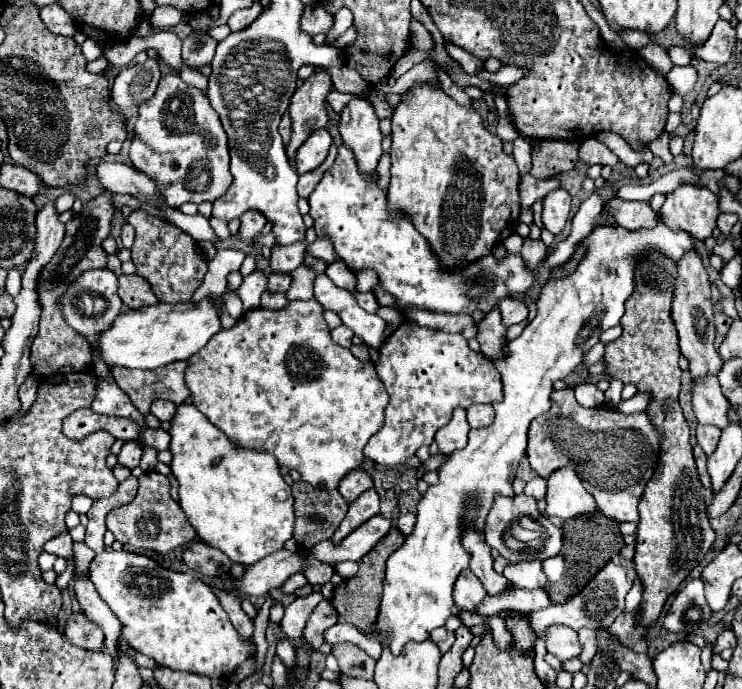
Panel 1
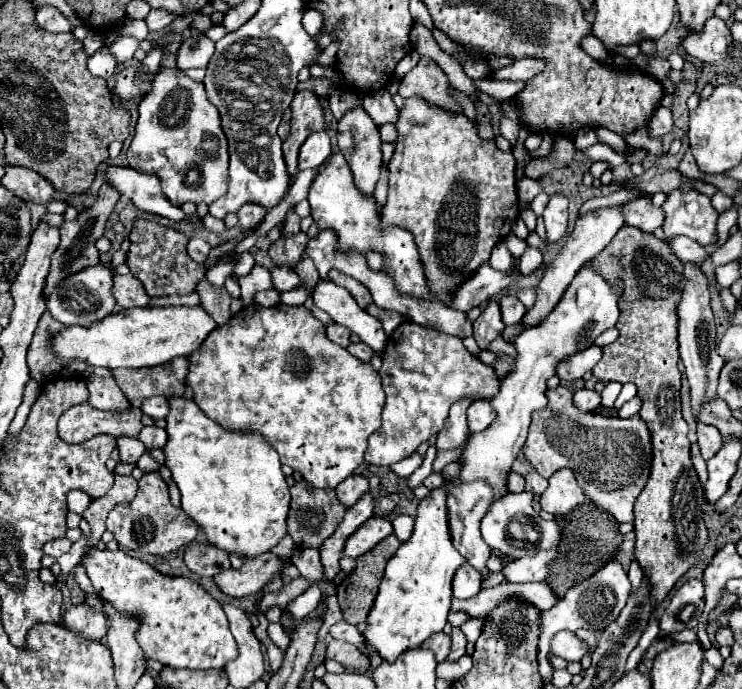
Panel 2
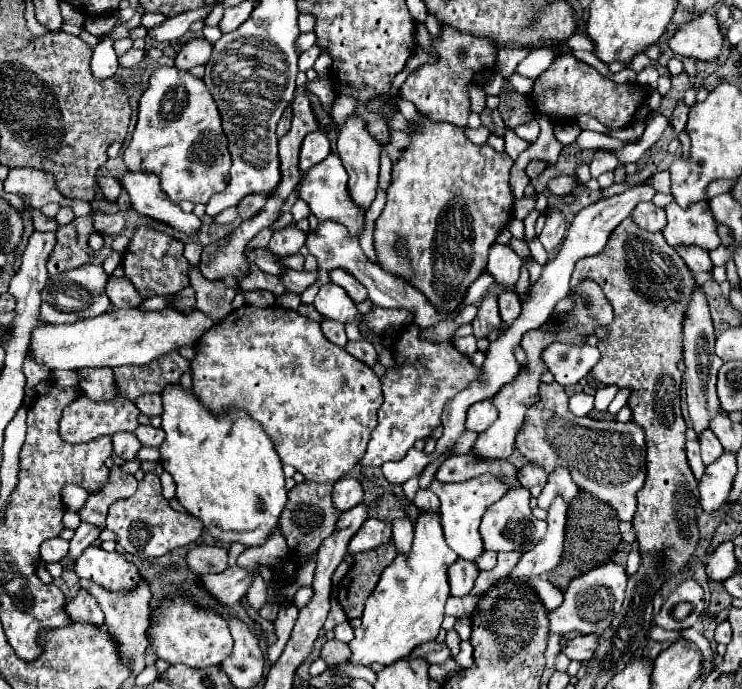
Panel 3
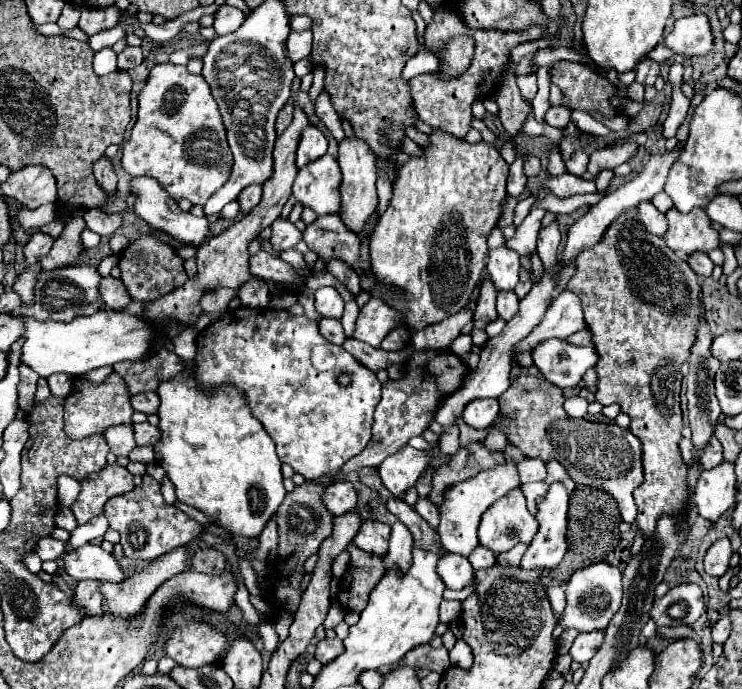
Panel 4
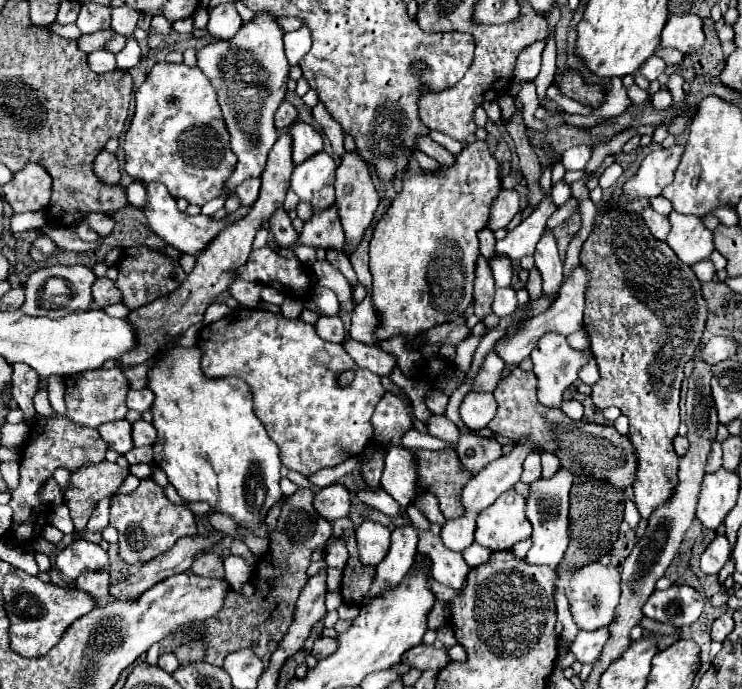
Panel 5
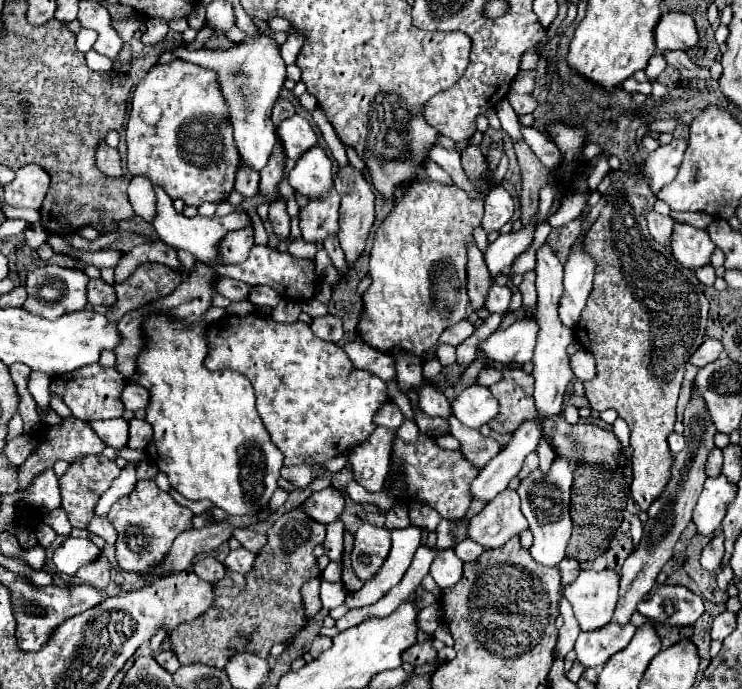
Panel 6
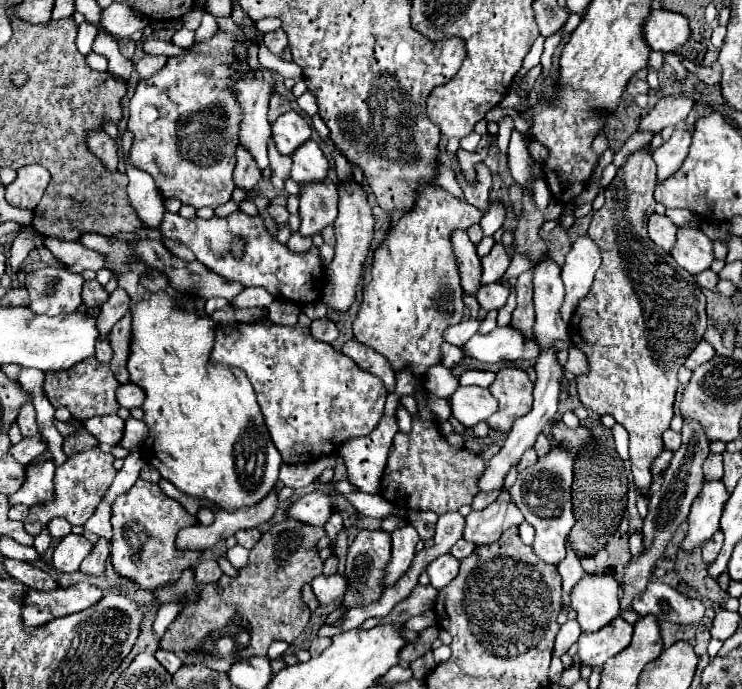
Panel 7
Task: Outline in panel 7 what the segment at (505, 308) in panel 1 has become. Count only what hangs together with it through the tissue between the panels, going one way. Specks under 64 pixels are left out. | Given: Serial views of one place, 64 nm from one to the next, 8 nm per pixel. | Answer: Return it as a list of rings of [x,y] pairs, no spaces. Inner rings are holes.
[[[494,282],[494,284],[482,286],[482,292],[478,296],[478,304],[482,304],[484,310],[500,310],[506,304],[508,294],[510,294],[508,286],[502,286],[500,282]]]

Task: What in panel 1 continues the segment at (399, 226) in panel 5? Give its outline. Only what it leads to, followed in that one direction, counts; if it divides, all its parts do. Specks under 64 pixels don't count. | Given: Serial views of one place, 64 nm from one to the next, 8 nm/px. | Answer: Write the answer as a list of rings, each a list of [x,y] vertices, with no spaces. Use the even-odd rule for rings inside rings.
[[[416,84],[416,88],[410,88],[408,92],[402,94],[402,102],[394,108],[394,116],[392,116],[390,156],[392,156],[392,168],[390,168],[392,178],[390,178],[390,186],[388,186],[390,208],[412,216],[412,222],[416,224],[418,232],[428,238],[428,242],[436,248],[436,254],[442,256],[444,264],[464,264],[464,260],[478,260],[480,256],[486,256],[494,248],[494,244],[502,244],[510,234],[516,232],[516,226],[520,222],[518,220],[518,216],[520,216],[520,196],[518,196],[520,172],[516,168],[514,158],[508,156],[502,150],[502,140],[484,128],[480,112],[474,106],[458,104],[452,96],[448,96],[442,90],[442,86],[438,86],[438,84]]]

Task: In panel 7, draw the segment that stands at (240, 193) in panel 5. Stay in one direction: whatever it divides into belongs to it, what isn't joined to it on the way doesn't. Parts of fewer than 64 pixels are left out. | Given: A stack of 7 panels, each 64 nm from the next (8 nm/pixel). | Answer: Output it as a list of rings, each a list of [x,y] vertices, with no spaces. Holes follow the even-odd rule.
[[[236,148],[236,158],[238,162],[234,168],[234,184],[244,192],[252,192],[262,178],[260,168],[256,168],[256,162],[252,162],[252,156],[248,156],[244,148]]]

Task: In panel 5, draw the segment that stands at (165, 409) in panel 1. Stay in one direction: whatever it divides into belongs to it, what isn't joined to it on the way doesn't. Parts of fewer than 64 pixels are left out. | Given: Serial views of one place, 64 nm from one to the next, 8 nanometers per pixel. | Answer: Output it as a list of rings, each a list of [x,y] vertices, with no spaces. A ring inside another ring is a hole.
[[[144,388],[144,390],[130,390],[128,392],[128,400],[126,400],[128,408],[138,410],[138,412],[146,412],[152,408],[154,404],[154,392]]]

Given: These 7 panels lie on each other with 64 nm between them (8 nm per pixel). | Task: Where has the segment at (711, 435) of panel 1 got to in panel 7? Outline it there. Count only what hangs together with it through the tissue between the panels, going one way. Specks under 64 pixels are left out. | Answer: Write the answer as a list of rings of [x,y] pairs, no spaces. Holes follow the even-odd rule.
[[[710,454],[704,462],[704,478],[720,480],[722,478],[722,454]]]

